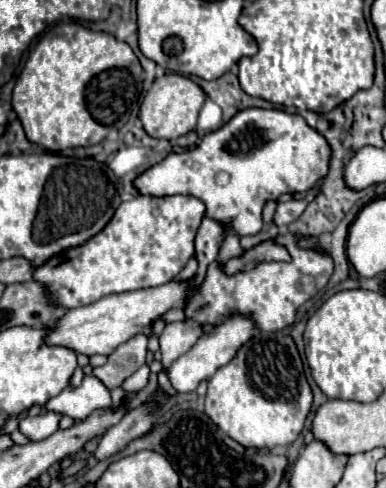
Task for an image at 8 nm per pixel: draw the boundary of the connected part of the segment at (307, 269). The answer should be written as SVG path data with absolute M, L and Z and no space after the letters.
M222 225L222 229L224 229L224 243L218 251L218 257L208 265L206 279L200 291L184 307L186 319L194 319L196 323L202 323L202 325L220 325L234 315L246 315L258 331L278 331L292 325L296 321L298 307L304 305L308 299L312 299L320 289L324 289L332 277L332 271L334 271L332 257L318 249L298 247L300 235L294 235L294 233L284 233L274 237L274 243L282 245L290 253L288 263L262 261L250 271L228 275L224 271L224 265L230 259L244 255L244 249L240 247L240 237L228 225Z

